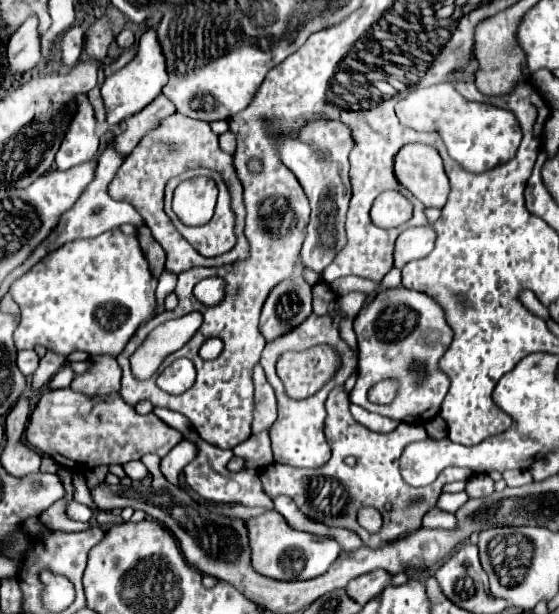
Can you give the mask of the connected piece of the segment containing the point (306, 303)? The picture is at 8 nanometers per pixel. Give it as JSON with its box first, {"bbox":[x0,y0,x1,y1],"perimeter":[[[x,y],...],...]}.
{"bbox":[260,280,312,340],"perimeter":[[[282,280],[270,290],[260,314],[260,332],[266,340],[278,338],[312,314],[310,290],[310,284],[292,284],[292,280]]]}

